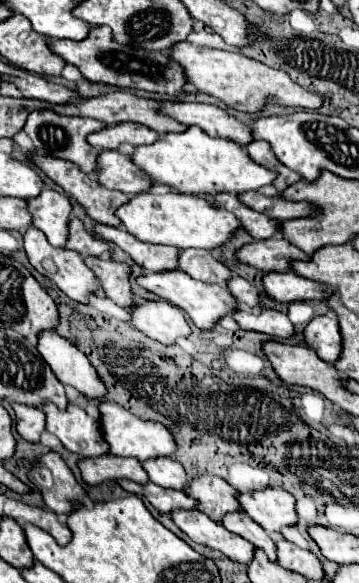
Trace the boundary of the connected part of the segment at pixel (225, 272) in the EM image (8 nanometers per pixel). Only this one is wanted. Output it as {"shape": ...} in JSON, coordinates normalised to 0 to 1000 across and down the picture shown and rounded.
{"shape":[[[568,427],[501,431],[501,458],[552,482],[596,485],[596,489],[618,489],[618,492],[646,475],[646,465],[624,451],[596,444],[585,437],[585,431],[568,431]]]}

